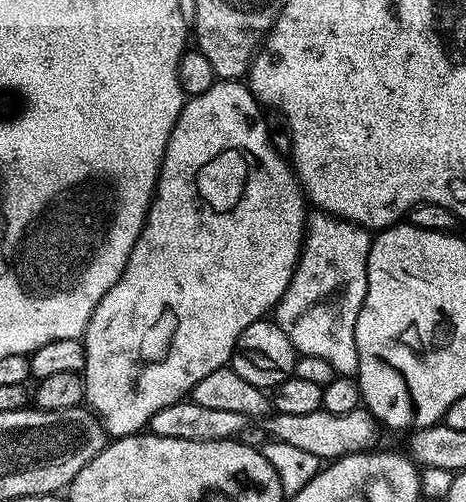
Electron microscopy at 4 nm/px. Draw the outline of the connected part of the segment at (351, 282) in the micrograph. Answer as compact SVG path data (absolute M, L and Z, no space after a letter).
M314 213L309 216L306 237L302 244L302 255L294 270L292 281L284 297L274 308L272 315L289 339L293 339L298 355L311 355L328 361L338 375L353 376L358 370L356 349L356 317L362 308L368 285L368 253L371 232L359 223L350 223L337 215Z

